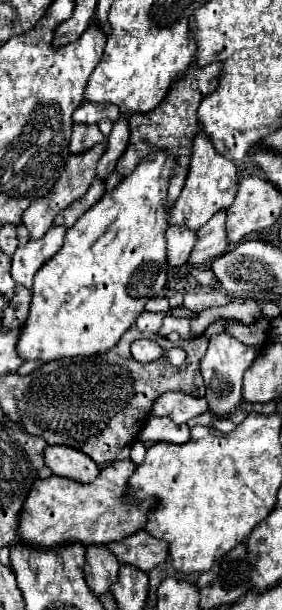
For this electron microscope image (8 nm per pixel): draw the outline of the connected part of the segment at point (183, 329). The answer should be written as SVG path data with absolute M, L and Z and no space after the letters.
M168 315L166 319L164 319L164 325L162 325L162 329L160 329L160 335L168 335L168 333L172 333L172 331L176 331L180 338L183 340L190 340L193 338L190 331L190 323L192 318L174 318L171 315Z

